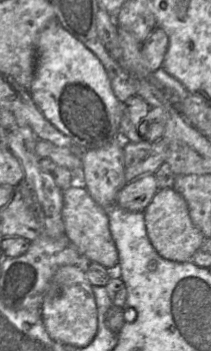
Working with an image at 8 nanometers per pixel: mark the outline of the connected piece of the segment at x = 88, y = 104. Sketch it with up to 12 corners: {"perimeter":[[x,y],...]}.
{"perimeter":[[57,19],[30,93],[83,152],[120,138],[104,66]]}

